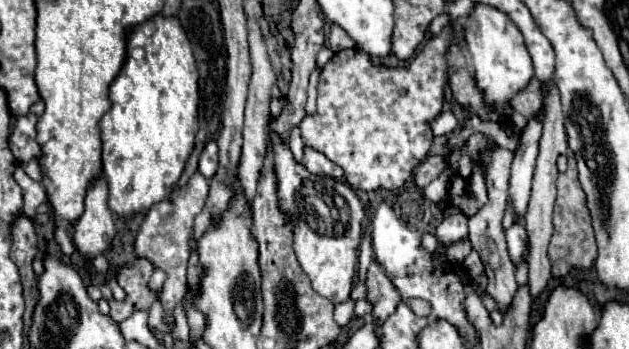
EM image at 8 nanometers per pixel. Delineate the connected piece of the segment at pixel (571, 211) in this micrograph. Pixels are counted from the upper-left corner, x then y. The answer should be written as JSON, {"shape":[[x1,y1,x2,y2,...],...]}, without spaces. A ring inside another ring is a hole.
{"shape":[[575,157,569,159,569,167,557,179,557,199,555,199,555,213,553,213,555,231,549,243,549,259,553,265,553,277,563,279,571,269,585,269,589,271,597,259,597,245,591,227,591,215,587,209,585,191,577,179,577,161]]}

